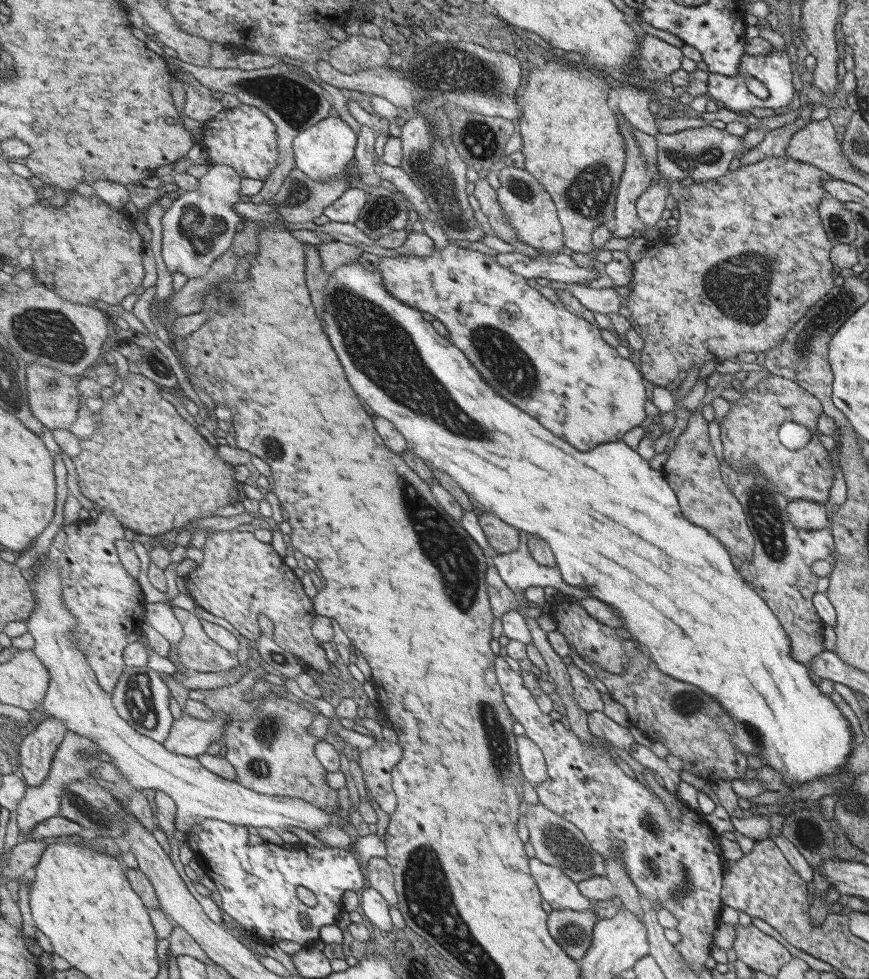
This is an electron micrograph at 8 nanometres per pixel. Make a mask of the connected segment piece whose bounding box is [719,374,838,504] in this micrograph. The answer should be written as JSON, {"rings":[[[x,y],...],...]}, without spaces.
{"rings":[[[773,374],[746,391],[747,393],[743,393],[737,401],[730,402],[730,409],[726,412],[724,420],[719,423],[720,440],[723,445],[722,460],[727,461],[728,465],[736,471],[752,471],[755,467],[787,500],[812,500],[825,504],[828,490],[831,490],[835,478],[833,462],[838,466],[838,460],[833,460],[833,452],[825,448],[825,440],[821,440],[821,432],[813,433],[807,444],[799,450],[785,448],[777,436],[778,426],[787,421],[801,424],[809,430],[816,430],[817,419],[822,414],[819,400],[799,387],[798,383]]]}

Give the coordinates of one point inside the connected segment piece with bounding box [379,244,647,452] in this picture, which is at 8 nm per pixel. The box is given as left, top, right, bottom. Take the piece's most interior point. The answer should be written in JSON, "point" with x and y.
{"point":[554,365]}

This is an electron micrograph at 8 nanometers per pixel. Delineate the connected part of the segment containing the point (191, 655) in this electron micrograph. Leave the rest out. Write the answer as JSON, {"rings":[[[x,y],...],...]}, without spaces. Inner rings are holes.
{"rings":[[[174,607],[183,625],[185,636],[171,650],[179,654],[181,662],[192,672],[221,672],[238,664],[237,654],[223,648],[204,629],[203,620],[186,607]]]}

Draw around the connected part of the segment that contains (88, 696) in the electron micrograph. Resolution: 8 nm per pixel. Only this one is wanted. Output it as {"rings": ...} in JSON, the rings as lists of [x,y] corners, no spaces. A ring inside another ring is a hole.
{"rings":[[[40,555],[37,563],[41,571],[37,574],[36,598],[38,598],[38,605],[26,624],[28,632],[35,640],[34,652],[52,673],[52,683],[48,695],[39,709],[46,717],[61,719],[65,721],[71,731],[95,741],[106,754],[113,758],[111,763],[125,775],[125,780],[133,790],[154,788],[169,794],[178,808],[175,827],[185,834],[190,828],[205,822],[207,819],[221,820],[239,826],[271,828],[276,832],[284,830],[283,828],[291,828],[291,826],[314,832],[314,830],[325,830],[332,825],[331,822],[334,821],[331,818],[331,813],[310,802],[289,796],[269,796],[254,792],[238,781],[229,780],[211,772],[198,758],[169,752],[160,742],[137,733],[129,722],[119,716],[119,712],[111,700],[111,694],[100,685],[100,680],[92,665],[89,664],[88,657],[81,652],[80,646],[70,637],[70,634],[78,627],[78,620],[63,600],[64,578],[61,576],[62,570],[55,563],[47,560],[45,555]]]}

